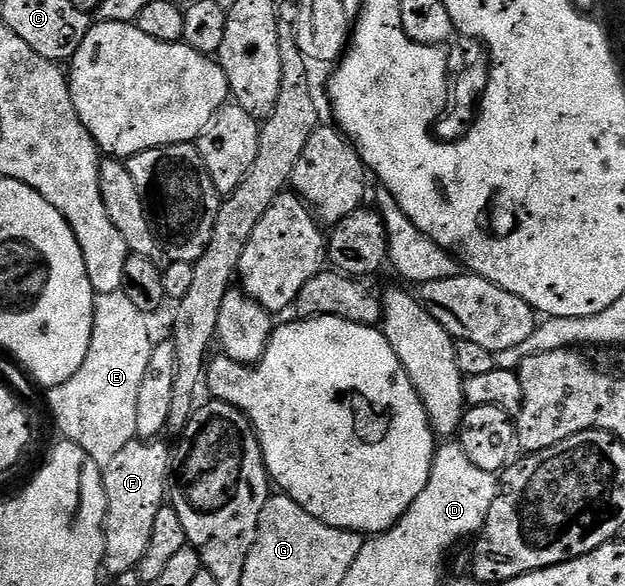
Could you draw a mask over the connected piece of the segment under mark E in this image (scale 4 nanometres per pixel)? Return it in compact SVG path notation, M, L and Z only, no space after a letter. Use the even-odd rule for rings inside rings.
M124 292L99 293L94 299L94 326L92 327L92 343L80 371L68 379L68 383L60 383L49 390L50 413L54 416L54 425L62 432L65 440L76 447L88 451L88 455L100 467L112 463L112 458L128 443L138 437L136 431L136 399L140 395L140 383L144 383L144 375L150 370L148 359L152 359L155 338L150 338L150 325L147 314L134 306L132 299Z

